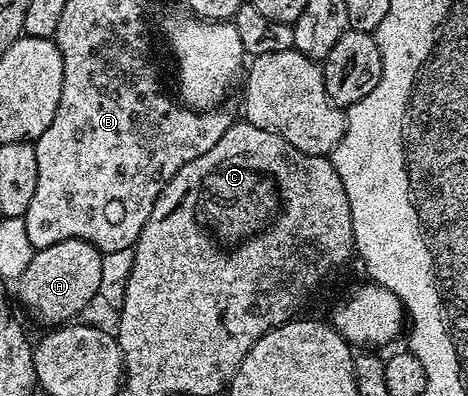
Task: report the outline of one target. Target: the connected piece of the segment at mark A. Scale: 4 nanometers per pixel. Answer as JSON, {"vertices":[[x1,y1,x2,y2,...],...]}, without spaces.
{"vertices":[[69,238,65,242,53,242,34,254,25,272,17,279,19,300,47,326,63,326,74,321,99,296,101,264,104,253,89,242]]}

